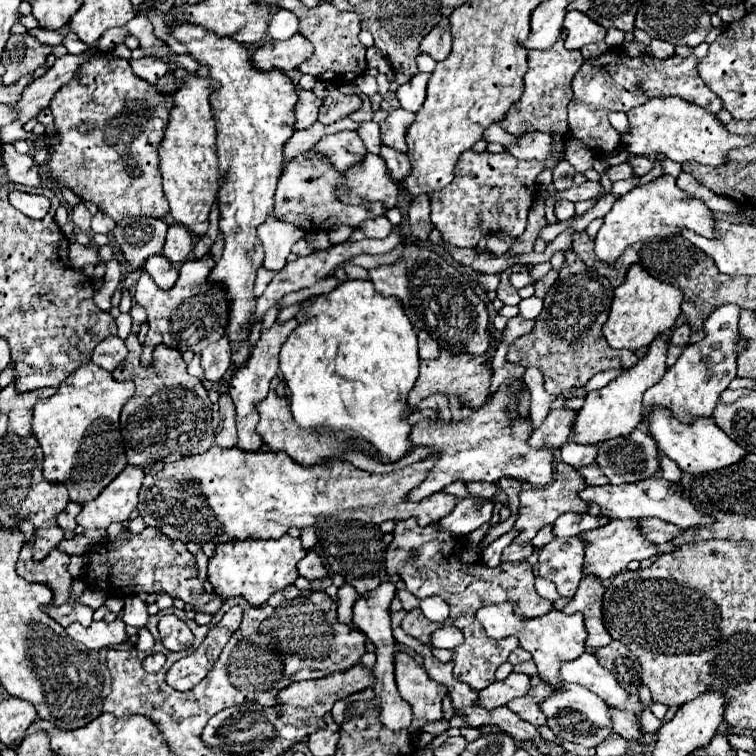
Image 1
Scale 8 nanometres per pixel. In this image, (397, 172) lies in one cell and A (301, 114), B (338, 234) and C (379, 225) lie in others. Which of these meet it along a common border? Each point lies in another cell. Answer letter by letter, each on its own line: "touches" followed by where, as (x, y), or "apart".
A: apart
B: apart
C: apart

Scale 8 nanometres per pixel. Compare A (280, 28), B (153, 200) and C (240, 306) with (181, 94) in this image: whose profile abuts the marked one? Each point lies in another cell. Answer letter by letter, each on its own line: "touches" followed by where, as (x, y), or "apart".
A: apart
B: touches (158, 156)
C: touches (216, 140)

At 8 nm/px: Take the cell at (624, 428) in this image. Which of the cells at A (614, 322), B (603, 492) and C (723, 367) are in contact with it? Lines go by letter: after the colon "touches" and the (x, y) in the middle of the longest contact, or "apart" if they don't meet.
A: touches (655, 336)
B: apart
C: touches (648, 388)

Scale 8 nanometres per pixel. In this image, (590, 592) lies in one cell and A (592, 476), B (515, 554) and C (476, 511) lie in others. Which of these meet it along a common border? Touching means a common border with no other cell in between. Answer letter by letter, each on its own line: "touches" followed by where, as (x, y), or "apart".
A: apart
B: apart
C: apart

